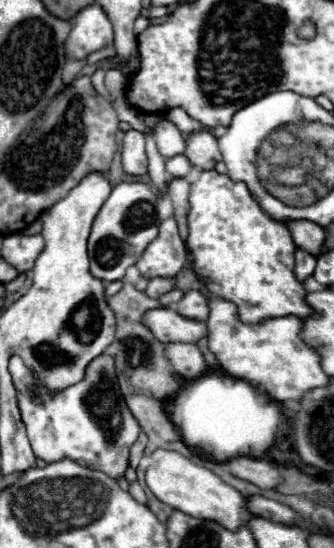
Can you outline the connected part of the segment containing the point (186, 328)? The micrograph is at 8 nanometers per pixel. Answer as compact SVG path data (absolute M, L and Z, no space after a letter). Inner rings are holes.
M172 308L148 310L148 314L144 314L142 322L164 344L168 344L168 342L198 342L202 336L206 336L204 322L188 320Z

